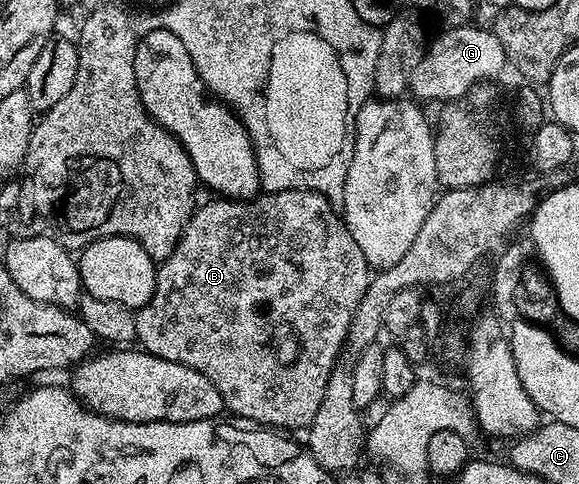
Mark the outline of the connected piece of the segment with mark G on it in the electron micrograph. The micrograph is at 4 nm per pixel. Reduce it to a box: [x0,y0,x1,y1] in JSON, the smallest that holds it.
[407,27,508,105]

